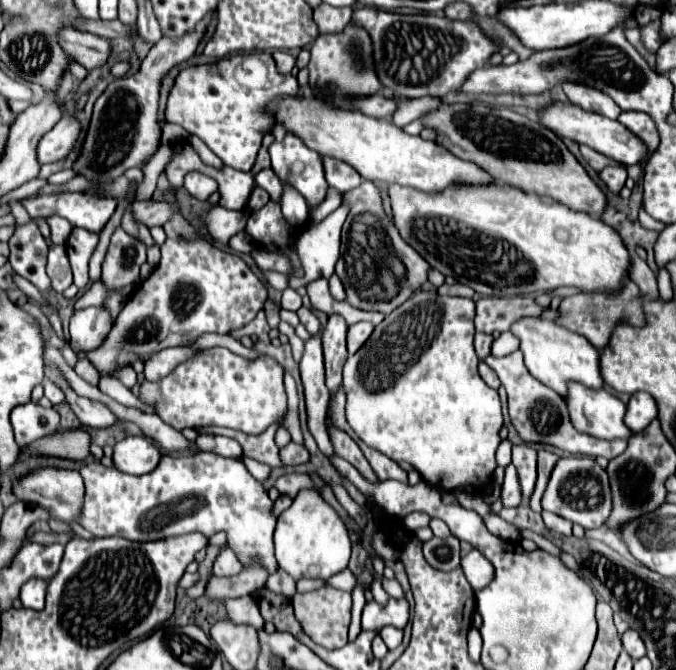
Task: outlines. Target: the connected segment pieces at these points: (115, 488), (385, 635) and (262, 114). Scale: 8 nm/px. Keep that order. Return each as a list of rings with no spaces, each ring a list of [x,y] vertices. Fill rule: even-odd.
[[[197,452],[197,454],[179,454],[175,458],[163,456],[159,466],[143,476],[129,476],[115,468],[105,468],[103,464],[87,464],[79,472],[85,480],[85,502],[79,524],[99,538],[123,536],[135,542],[149,542],[169,536],[181,536],[187,532],[201,532],[207,538],[211,538],[217,532],[225,532],[227,546],[235,552],[241,564],[253,566],[253,562],[257,562],[269,574],[275,574],[279,568],[273,556],[273,530],[275,530],[273,502],[267,496],[263,484],[251,478],[241,460],[223,458],[211,452]]]
[[[385,626],[385,628],[379,632],[379,636],[383,638],[383,642],[387,644],[389,650],[395,650],[395,648],[401,644],[401,640],[403,640],[403,630],[399,630],[399,628],[395,628],[395,626]]]
[[[237,54],[181,70],[168,96],[165,120],[199,136],[227,166],[249,172],[263,136],[275,126],[275,112],[269,110],[269,104],[285,96],[295,96],[297,90],[297,78],[279,74],[271,54]]]

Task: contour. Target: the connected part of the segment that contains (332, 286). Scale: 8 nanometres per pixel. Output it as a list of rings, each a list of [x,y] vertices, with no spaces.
[[[335,273],[329,278],[329,289],[331,295],[336,300],[341,301],[346,299],[346,294],[345,294],[343,284]]]

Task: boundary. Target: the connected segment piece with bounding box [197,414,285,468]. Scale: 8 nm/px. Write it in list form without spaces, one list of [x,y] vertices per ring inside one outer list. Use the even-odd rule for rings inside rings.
[[[285,414],[277,422],[273,422],[263,434],[257,434],[257,436],[249,436],[249,434],[243,434],[243,432],[237,432],[237,430],[231,430],[231,428],[217,428],[217,426],[203,426],[203,428],[197,428],[197,432],[199,434],[231,436],[241,444],[243,456],[265,462],[271,468],[281,468],[283,462],[279,458],[279,446],[275,444],[275,432],[277,432],[283,418],[285,418]]]

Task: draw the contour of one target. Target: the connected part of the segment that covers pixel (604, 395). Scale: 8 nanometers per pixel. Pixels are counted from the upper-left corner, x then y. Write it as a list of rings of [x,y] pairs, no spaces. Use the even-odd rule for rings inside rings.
[[[571,384],[569,386],[569,396],[565,398],[565,402],[569,406],[571,422],[579,432],[591,434],[591,436],[601,438],[601,440],[629,440],[631,438],[631,430],[623,422],[627,408],[609,390],[605,390],[605,388],[603,390],[589,390],[583,384]]]

